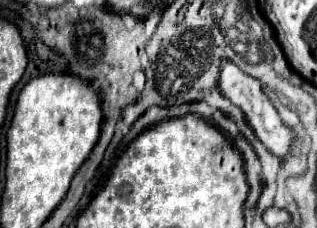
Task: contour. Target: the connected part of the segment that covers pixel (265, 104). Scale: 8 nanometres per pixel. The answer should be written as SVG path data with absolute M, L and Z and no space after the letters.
M222 61L222 71L220 71L218 85L220 85L220 91L222 91L234 105L238 105L238 107L244 111L244 115L246 115L250 127L254 129L256 137L266 145L266 149L268 149L270 153L274 153L276 157L286 159L286 157L290 155L290 149L292 149L292 143L294 143L296 135L294 135L294 131L292 131L290 127L286 127L286 125L280 121L280 117L278 117L278 113L276 113L276 109L272 107L270 99L264 95L262 87L260 87L260 81L254 79L254 77L250 77L250 75L246 75L246 73L242 73L232 61Z

